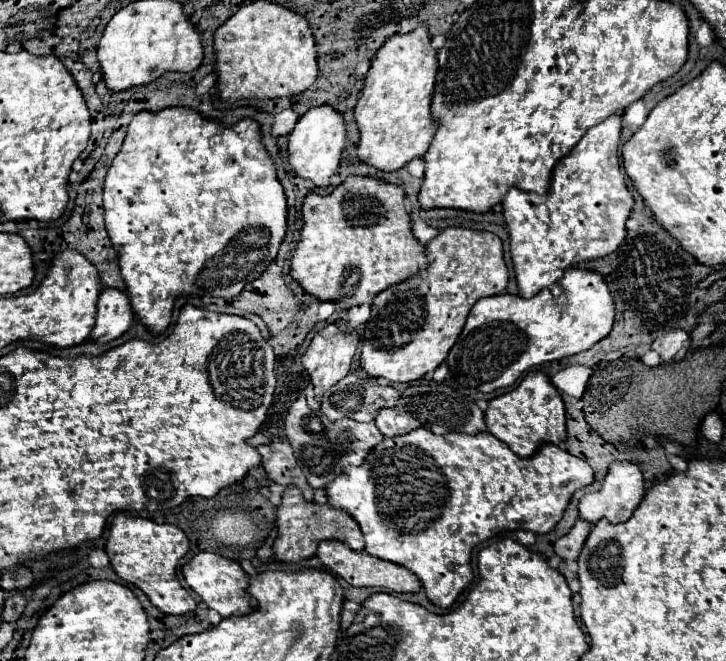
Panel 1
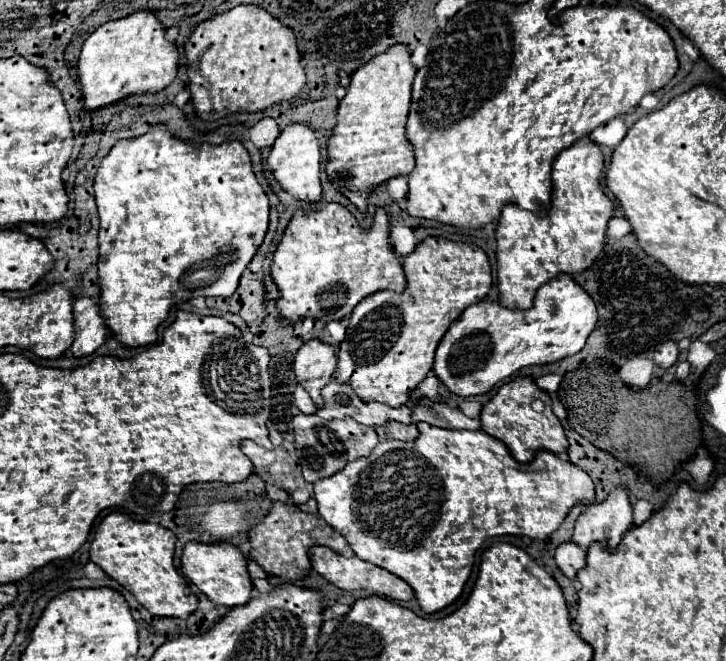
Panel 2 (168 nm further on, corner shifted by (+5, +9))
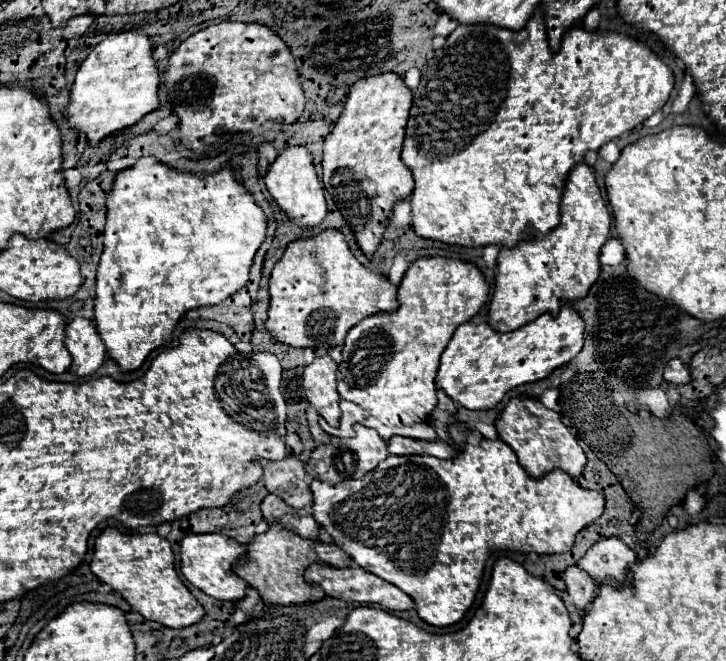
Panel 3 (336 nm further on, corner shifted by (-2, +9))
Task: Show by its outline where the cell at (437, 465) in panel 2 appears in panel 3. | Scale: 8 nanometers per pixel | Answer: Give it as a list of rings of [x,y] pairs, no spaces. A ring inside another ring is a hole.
[[[486,438],[478,446],[466,444],[464,450],[460,452],[460,456],[450,458],[450,460],[440,460],[440,458],[432,458],[432,456],[412,456],[412,458],[388,456],[384,462],[378,464],[378,468],[368,472],[368,476],[364,476],[364,480],[344,480],[336,486],[324,484],[322,480],[312,480],[310,490],[312,490],[312,498],[314,498],[312,500],[312,516],[332,536],[334,544],[338,548],[342,548],[356,562],[356,566],[380,576],[388,584],[394,584],[396,588],[406,592],[416,602],[416,612],[418,612],[420,620],[424,620],[430,626],[436,626],[436,628],[452,626],[464,618],[466,610],[472,606],[472,602],[476,598],[476,592],[478,592],[478,586],[482,580],[482,570],[484,570],[484,564],[486,564],[490,552],[494,552],[494,550],[510,550],[510,552],[522,552],[522,554],[530,554],[530,552],[562,554],[562,552],[568,552],[574,546],[576,534],[582,528],[590,526],[594,520],[598,520],[602,516],[602,510],[604,510],[604,496],[600,496],[600,492],[586,492],[586,488],[582,488],[576,480],[572,480],[566,472],[560,472],[560,470],[548,472],[544,478],[534,480],[522,470],[514,450],[506,442],[486,440]]]

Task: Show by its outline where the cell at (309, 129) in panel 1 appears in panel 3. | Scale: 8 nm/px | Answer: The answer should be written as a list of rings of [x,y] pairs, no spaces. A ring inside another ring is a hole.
[[[290,146],[286,148],[270,166],[270,170],[264,176],[266,190],[270,192],[270,198],[280,206],[280,210],[286,214],[286,218],[300,226],[300,228],[314,228],[318,226],[326,216],[326,200],[324,190],[320,186],[320,180],[316,176],[316,168],[312,164],[312,156],[304,146]]]

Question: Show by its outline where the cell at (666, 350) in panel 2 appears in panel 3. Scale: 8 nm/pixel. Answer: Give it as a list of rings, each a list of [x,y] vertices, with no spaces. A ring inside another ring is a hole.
[[[670,360],[668,362],[668,366],[666,366],[666,370],[664,370],[664,378],[666,378],[666,382],[670,382],[670,384],[688,384],[690,380],[692,380],[692,376],[690,376],[690,370],[680,362],[680,360]]]

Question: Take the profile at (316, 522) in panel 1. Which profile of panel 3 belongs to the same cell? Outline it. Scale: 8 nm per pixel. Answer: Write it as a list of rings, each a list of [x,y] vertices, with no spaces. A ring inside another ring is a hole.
[[[268,528],[266,534],[256,536],[252,544],[248,544],[248,562],[236,564],[232,572],[240,576],[250,588],[254,588],[266,606],[302,606],[324,598],[324,592],[320,592],[320,588],[308,586],[304,582],[304,570],[314,562],[334,568],[352,566],[350,556],[342,552],[336,544],[300,540],[300,536],[284,532],[284,528]]]

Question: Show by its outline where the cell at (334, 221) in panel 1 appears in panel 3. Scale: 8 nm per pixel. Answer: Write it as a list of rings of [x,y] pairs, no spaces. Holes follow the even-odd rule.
[[[324,230],[316,238],[292,242],[270,276],[270,310],[266,330],[276,342],[292,348],[342,346],[348,330],[370,314],[394,312],[398,288],[384,276],[358,264],[340,230]]]

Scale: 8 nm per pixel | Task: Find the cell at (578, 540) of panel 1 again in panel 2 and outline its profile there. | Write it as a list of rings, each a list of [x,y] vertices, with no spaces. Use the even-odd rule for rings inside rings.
[[[573,540],[563,542],[555,550],[555,562],[567,578],[575,578],[575,574],[585,566],[585,548],[575,544]]]

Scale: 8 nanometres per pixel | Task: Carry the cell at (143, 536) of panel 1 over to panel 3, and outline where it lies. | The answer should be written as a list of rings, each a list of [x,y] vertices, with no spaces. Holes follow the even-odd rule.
[[[106,528],[98,538],[94,546],[94,558],[90,562],[92,574],[108,584],[114,592],[118,592],[130,606],[136,610],[144,620],[158,622],[166,628],[186,628],[202,620],[204,608],[198,604],[198,600],[188,592],[184,582],[180,580],[176,568],[174,568],[174,554],[170,548],[170,542],[156,532],[146,532],[146,534],[130,534],[130,532],[120,532],[116,528]]]

